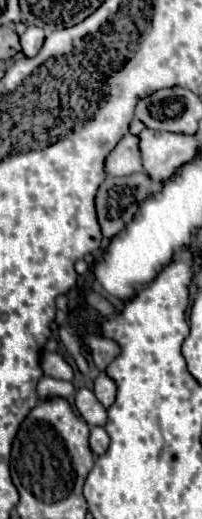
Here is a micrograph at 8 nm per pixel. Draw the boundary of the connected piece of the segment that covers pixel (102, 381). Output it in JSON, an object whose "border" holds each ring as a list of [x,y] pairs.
{"border":[[[101,370],[99,376],[95,378],[95,388],[93,388],[93,392],[95,392],[95,396],[99,398],[99,402],[101,402],[105,408],[109,408],[111,402],[115,402],[117,386],[115,386],[115,382],[107,376],[107,372]]]}

